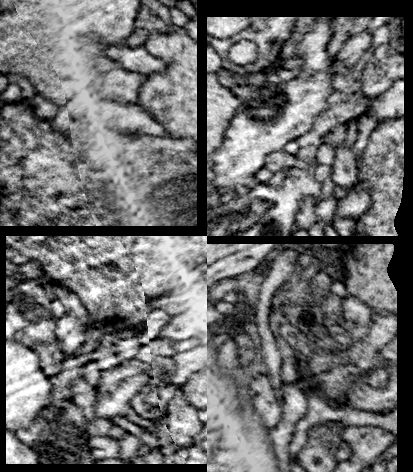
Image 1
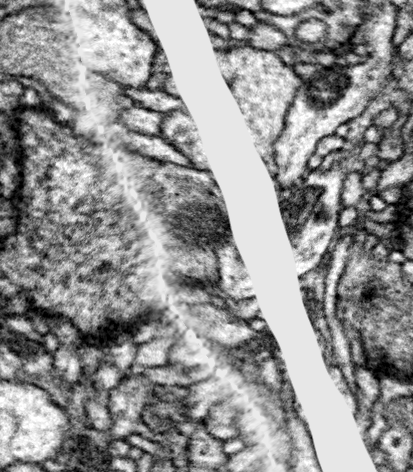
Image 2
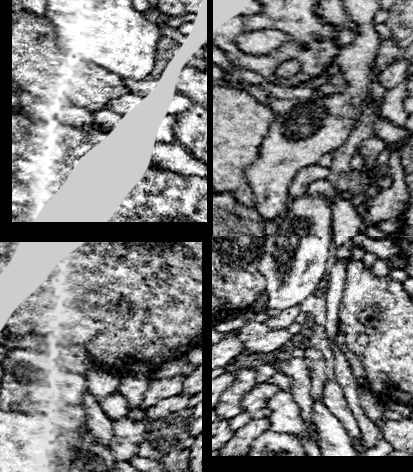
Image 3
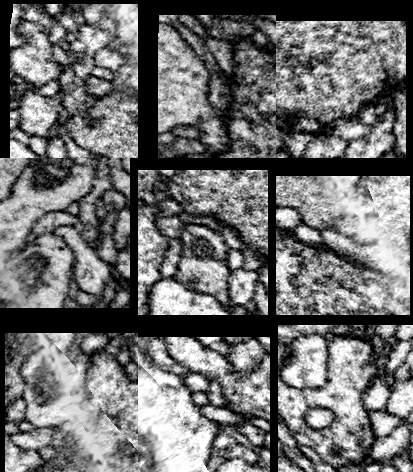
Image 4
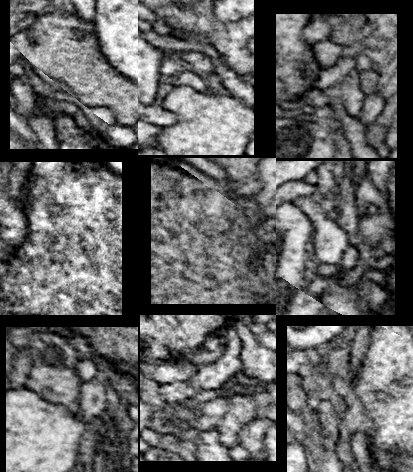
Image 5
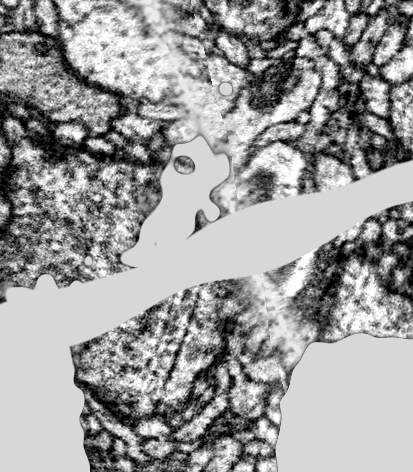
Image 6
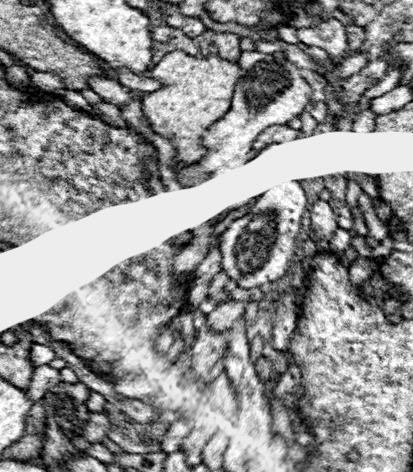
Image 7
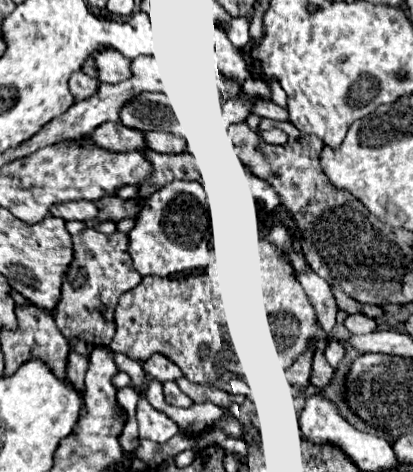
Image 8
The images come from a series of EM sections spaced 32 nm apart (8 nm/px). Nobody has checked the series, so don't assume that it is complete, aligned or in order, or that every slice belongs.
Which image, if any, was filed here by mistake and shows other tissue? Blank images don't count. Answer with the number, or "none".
8

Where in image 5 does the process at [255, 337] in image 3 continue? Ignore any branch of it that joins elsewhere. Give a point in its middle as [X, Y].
[259, 363]

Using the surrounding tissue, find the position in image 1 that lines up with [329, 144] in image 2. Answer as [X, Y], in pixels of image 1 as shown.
[279, 161]

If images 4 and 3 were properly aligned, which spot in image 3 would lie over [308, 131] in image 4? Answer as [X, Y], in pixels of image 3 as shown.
[139, 377]

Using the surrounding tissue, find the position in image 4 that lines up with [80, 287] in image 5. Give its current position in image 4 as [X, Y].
[252, 194]

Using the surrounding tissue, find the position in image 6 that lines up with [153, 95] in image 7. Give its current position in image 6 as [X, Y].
[174, 124]

